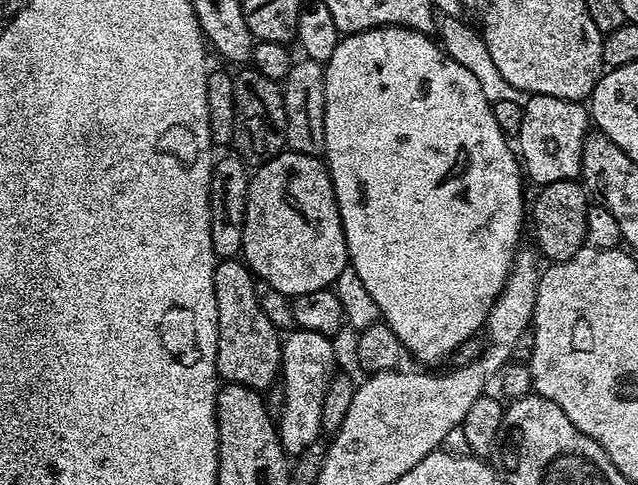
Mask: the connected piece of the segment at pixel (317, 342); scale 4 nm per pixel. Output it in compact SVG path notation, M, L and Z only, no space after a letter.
M301 329L291 330L287 335L290 336L285 336L282 339L282 369L280 372L282 416L277 416L276 426L278 428L278 436L282 442L282 448L286 450L287 456L295 457L303 453L308 445L318 441L323 434L322 426L320 425L320 405L324 405L324 393L328 389L331 378L336 371L336 368L334 368L335 340L328 335Z

